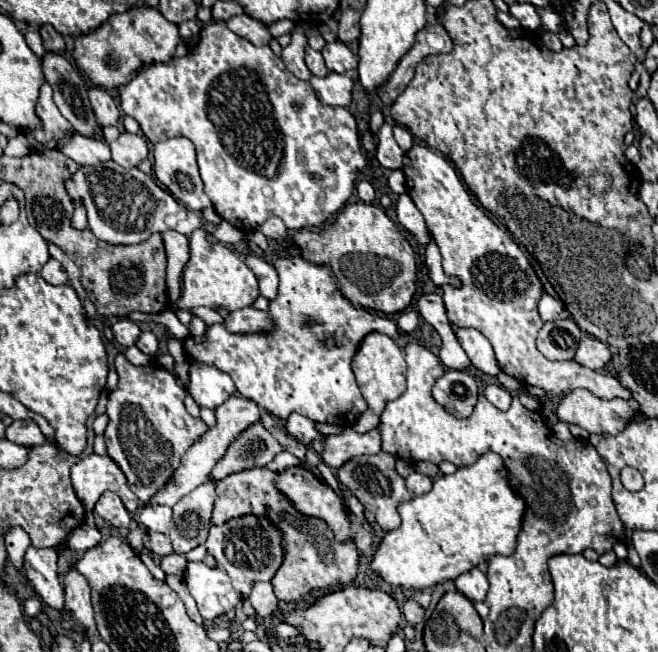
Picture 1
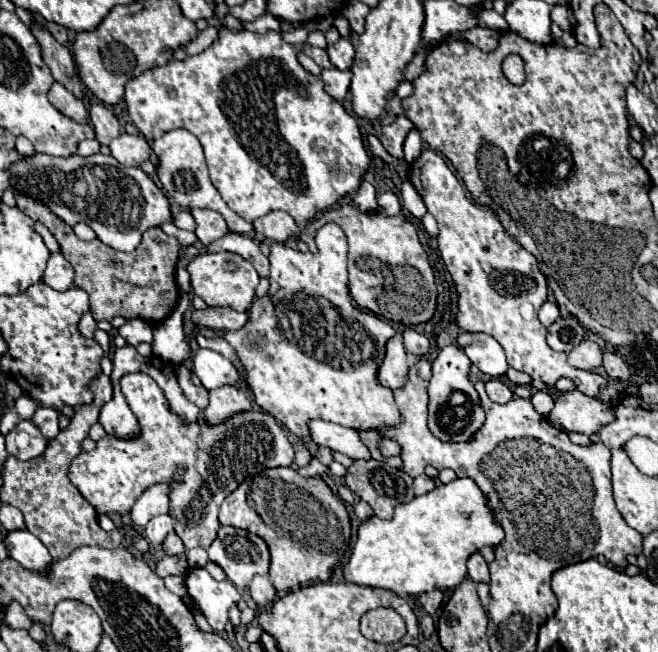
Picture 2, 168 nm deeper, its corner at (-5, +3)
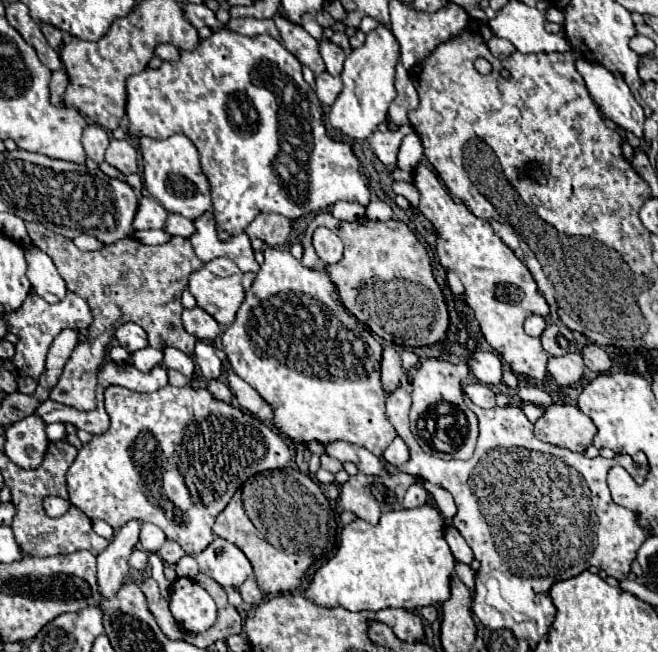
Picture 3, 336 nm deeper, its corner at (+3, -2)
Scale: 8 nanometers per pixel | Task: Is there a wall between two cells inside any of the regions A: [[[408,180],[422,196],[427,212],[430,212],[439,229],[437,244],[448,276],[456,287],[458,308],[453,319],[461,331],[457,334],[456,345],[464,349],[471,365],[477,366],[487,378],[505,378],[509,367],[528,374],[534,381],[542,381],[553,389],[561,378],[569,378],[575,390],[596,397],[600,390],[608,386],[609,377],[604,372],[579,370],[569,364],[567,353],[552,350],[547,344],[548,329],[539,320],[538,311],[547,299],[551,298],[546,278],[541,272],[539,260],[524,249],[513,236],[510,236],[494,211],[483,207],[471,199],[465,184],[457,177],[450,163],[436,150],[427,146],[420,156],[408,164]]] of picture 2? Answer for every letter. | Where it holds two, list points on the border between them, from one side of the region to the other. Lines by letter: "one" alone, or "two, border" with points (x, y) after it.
A: two, border (461, 331), (483, 331), (488, 333), (503, 349), (509, 366)

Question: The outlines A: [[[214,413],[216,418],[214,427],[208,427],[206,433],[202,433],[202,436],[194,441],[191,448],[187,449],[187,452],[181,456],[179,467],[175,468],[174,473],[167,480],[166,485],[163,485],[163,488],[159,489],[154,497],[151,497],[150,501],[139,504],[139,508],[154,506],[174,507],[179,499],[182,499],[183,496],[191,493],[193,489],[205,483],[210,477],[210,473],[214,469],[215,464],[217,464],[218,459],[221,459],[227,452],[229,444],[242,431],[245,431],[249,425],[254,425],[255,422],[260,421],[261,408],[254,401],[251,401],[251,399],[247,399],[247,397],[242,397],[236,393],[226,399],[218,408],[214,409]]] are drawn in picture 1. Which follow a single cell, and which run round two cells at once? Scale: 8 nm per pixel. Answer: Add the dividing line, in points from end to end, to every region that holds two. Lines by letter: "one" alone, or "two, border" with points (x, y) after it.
A: one

